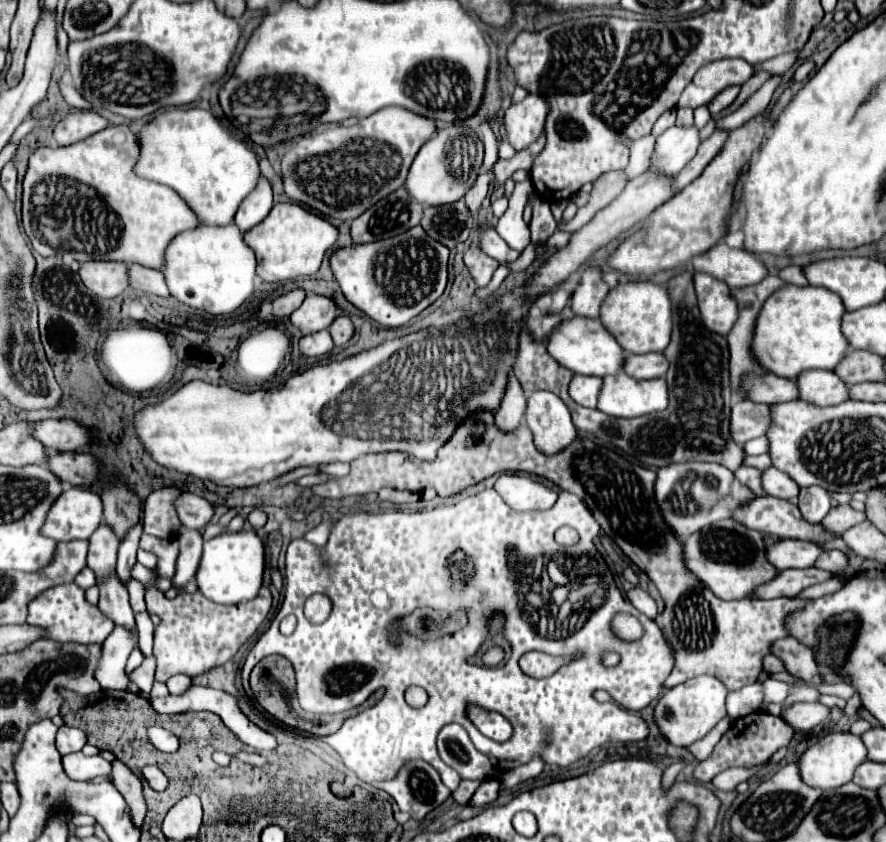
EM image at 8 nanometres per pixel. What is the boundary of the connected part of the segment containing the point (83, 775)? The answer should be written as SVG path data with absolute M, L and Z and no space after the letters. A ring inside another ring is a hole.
M71 752L61 758L61 764L71 780L91 780L111 772L111 764L105 762L99 754L85 756L83 752Z

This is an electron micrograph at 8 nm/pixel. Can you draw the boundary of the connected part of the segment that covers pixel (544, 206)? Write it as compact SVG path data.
M545 198L533 200L533 220L531 220L529 228L531 228L533 242L543 242L557 230L557 222L553 220L551 210L549 210L549 202Z

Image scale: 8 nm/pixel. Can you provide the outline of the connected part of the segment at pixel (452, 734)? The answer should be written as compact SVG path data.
M449 724L439 732L437 748L443 762L457 770L463 780L487 780L493 776L489 758L473 748L466 730L459 724Z

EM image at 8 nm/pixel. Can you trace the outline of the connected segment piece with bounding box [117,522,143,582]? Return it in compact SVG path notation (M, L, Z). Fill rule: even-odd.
M137 522L137 526L133 526L133 530L129 530L129 534L125 534L125 538L121 538L119 552L117 552L117 574L123 582L129 580L129 570L137 562L135 556L137 556L141 532L143 532L143 524Z

